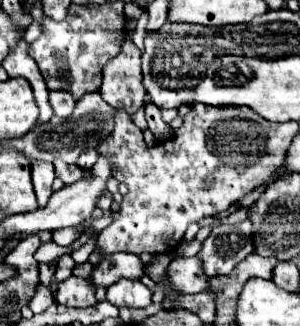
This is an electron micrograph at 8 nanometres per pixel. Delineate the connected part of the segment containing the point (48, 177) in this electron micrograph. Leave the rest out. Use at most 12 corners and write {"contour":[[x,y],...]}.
{"contour":[[35,160],[31,180],[39,206],[47,204],[55,180],[53,164]]}

